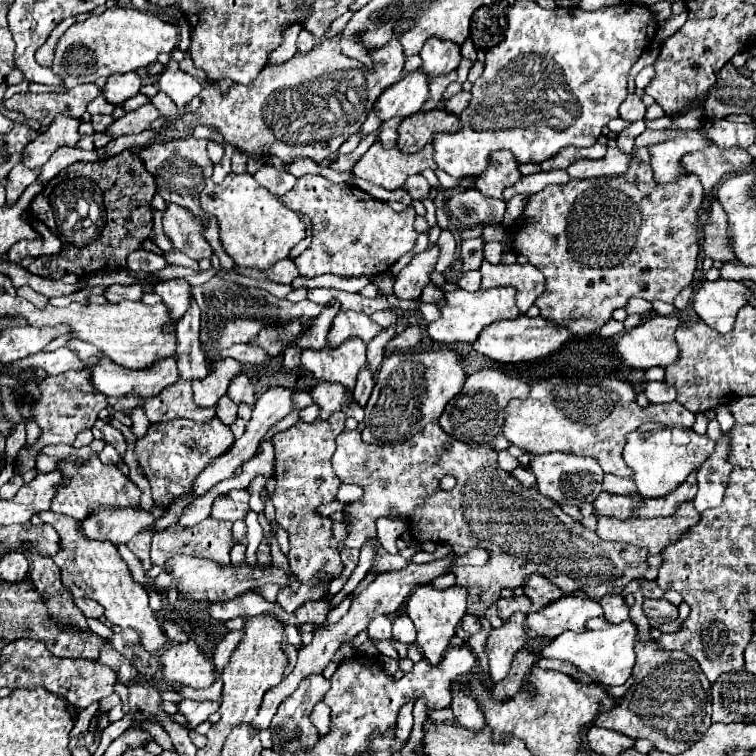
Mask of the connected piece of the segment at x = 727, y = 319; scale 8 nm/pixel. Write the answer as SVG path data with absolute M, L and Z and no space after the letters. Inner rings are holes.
M720 278L705 281L694 294L694 312L714 330L728 334L734 328L736 314L750 300L750 290L740 282Z

